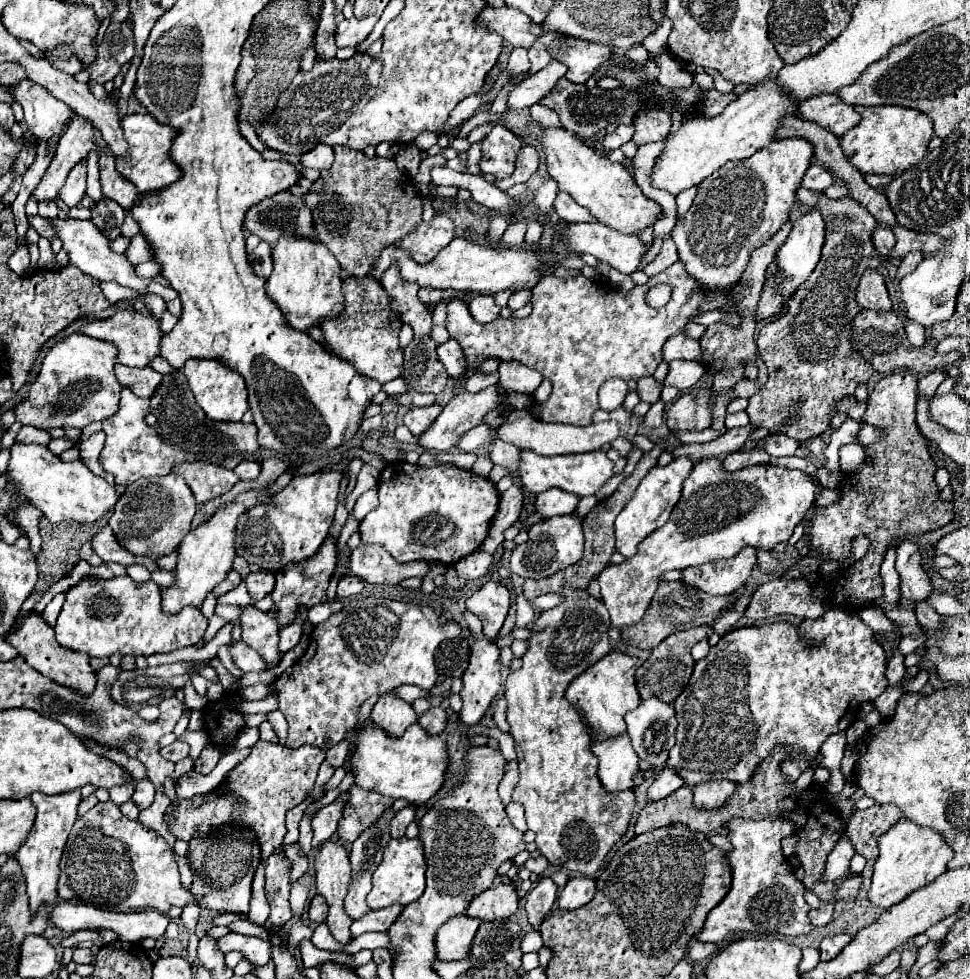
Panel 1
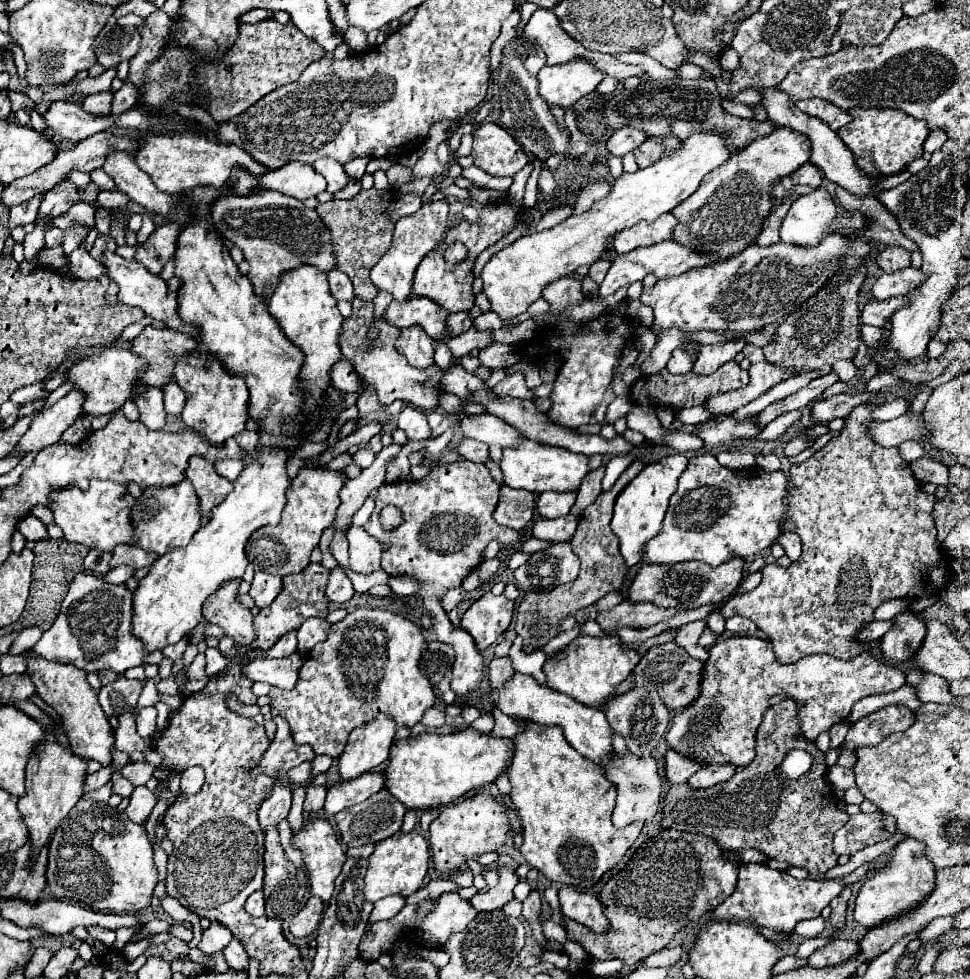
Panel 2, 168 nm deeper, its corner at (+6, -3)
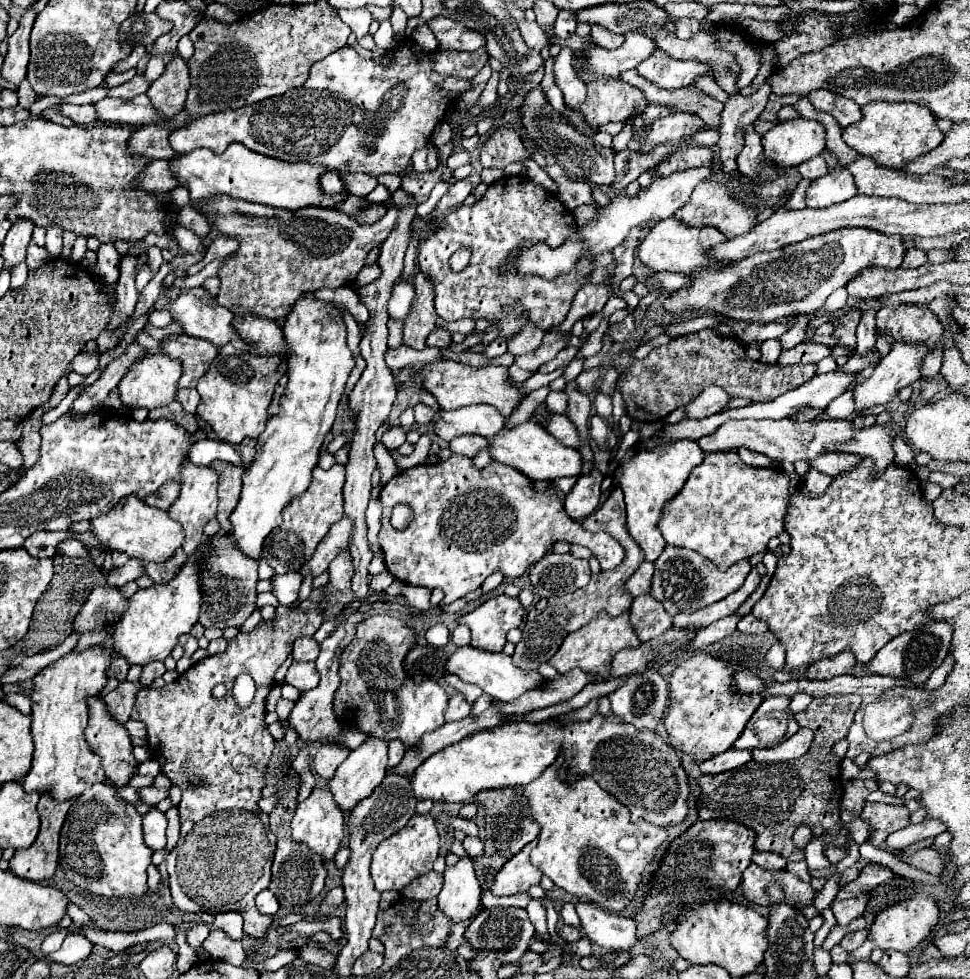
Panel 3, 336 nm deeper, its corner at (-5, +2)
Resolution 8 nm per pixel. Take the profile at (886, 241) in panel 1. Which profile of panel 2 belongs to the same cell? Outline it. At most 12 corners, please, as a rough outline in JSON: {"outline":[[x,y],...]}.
{"outline":[[883,246],[877,264],[885,272],[909,266],[909,252]]}

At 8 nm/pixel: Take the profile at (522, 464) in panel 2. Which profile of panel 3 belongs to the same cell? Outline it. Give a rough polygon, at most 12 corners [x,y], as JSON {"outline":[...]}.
{"outline":[[536,421],[504,423],[488,439],[494,461],[532,481],[578,477],[578,449]]}

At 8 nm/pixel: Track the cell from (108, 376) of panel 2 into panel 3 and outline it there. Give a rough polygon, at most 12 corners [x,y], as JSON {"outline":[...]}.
{"outline":[[146,355],[120,381],[126,407],[176,399],[182,363]]}

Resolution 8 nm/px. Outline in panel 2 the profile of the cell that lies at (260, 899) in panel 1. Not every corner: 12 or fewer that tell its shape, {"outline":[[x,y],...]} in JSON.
{"outline":[[263,890],[253,892],[245,910],[263,916]]}

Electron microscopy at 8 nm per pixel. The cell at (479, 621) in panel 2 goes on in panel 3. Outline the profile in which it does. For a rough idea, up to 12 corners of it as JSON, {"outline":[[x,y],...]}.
{"outline":[[498,595],[458,623],[472,647],[502,651],[506,633],[526,611],[518,599]]}

